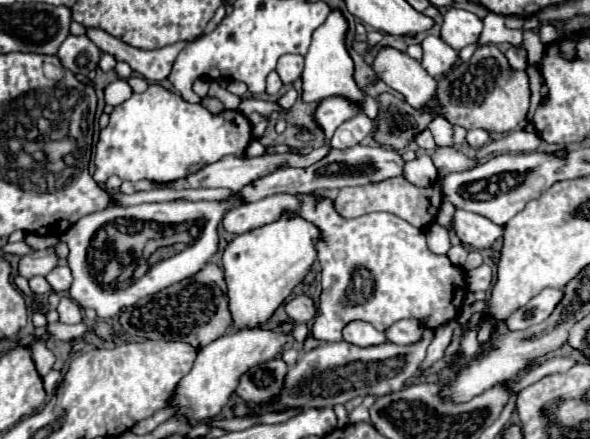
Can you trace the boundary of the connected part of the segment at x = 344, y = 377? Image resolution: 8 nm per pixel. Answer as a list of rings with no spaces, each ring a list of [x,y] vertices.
[[[424,329],[420,341],[410,345],[380,343],[378,347],[354,347],[352,343],[324,343],[302,357],[298,357],[296,367],[286,375],[284,389],[276,399],[274,407],[268,411],[280,411],[288,407],[332,407],[336,403],[346,403],[352,397],[366,395],[388,395],[400,391],[410,377],[420,369],[420,363],[426,359],[426,349],[434,339],[434,329]]]

